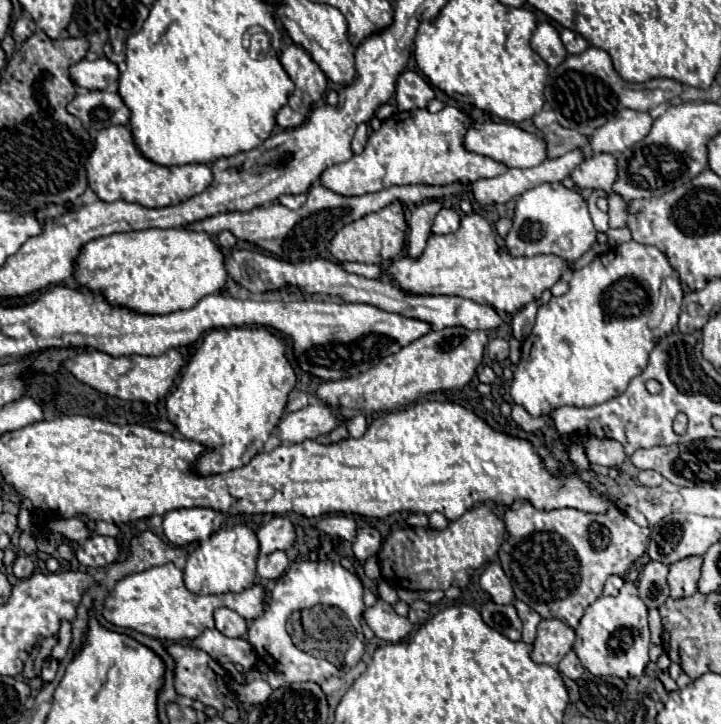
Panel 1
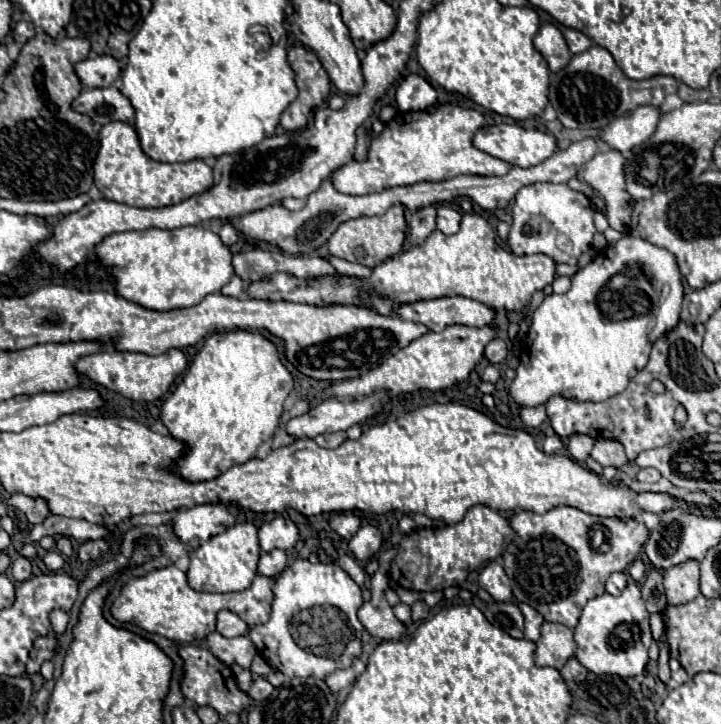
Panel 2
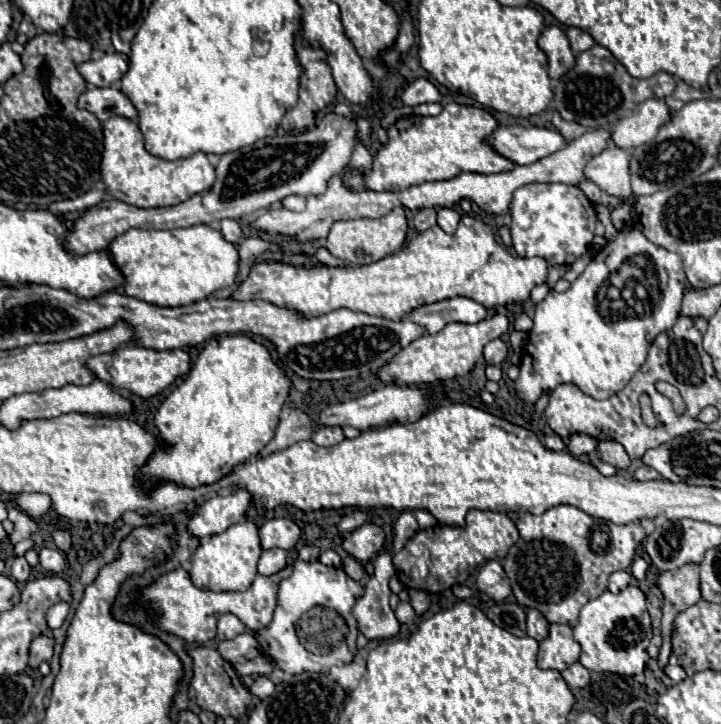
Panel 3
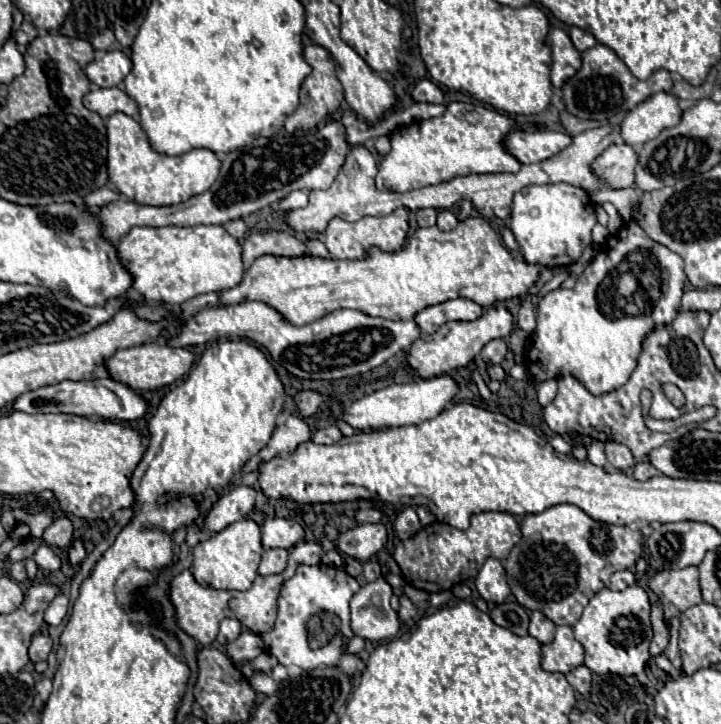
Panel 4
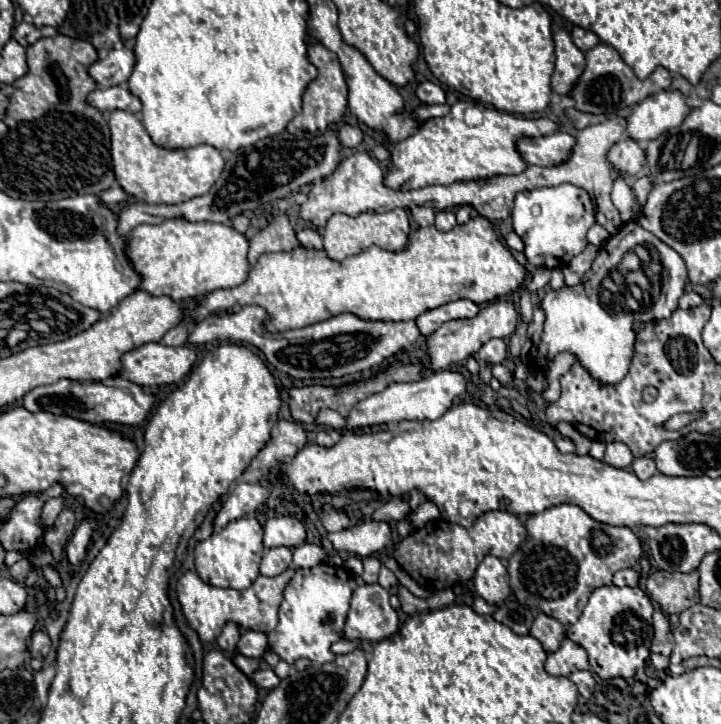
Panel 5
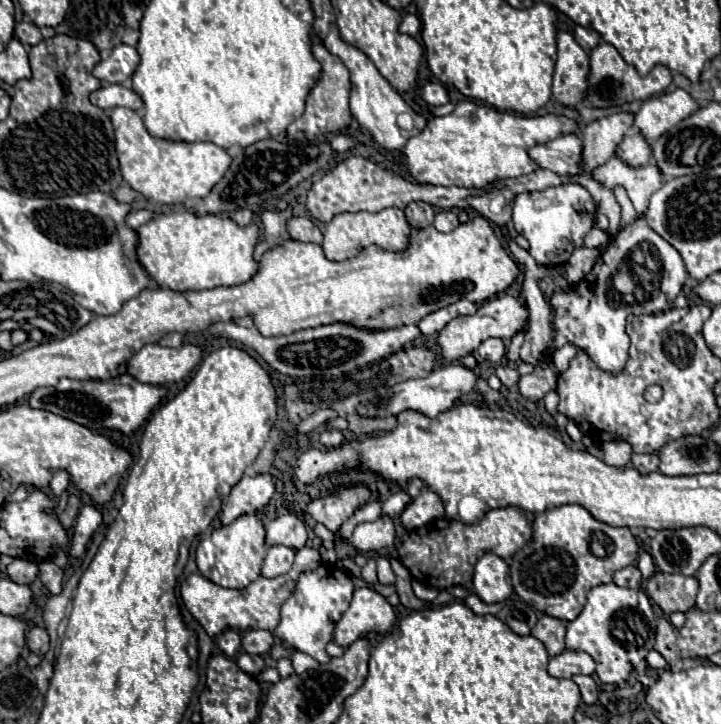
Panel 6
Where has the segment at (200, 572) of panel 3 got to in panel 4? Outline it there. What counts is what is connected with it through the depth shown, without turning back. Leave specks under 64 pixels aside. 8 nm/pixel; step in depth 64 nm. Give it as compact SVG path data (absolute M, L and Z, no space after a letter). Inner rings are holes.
M238 520L228 528L212 534L208 540L196 544L192 574L202 586L220 590L248 590L258 576L258 562L262 558L260 526L254 520Z

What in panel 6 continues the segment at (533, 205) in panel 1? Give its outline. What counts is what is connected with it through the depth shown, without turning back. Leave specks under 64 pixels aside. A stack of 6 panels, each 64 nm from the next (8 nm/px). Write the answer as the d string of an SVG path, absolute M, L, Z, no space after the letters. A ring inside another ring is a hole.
M560 184L556 188L546 188L540 192L524 192L516 196L512 208L512 222L518 234L522 234L530 242L530 254L538 264L544 266L560 266L566 264L570 254L576 248L584 246L586 232L594 226L596 204L590 192L576 184Z

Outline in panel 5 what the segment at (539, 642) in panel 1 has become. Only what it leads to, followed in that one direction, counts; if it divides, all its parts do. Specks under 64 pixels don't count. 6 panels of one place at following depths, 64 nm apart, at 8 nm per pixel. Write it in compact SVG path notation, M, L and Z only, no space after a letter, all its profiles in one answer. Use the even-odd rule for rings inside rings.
M564 638L560 650L548 654L546 672L552 676L570 676L576 670L590 670L588 654L584 648L576 646L570 638Z

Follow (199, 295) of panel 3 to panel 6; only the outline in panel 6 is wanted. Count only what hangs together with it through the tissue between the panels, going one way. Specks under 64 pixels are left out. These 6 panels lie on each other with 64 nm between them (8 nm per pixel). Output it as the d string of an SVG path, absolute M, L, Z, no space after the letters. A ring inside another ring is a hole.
M180 210L160 214L136 232L140 238L138 260L150 278L162 288L186 292L236 286L248 282L258 272L254 248L260 240L260 228L256 224L240 226L226 216L198 216L190 210Z

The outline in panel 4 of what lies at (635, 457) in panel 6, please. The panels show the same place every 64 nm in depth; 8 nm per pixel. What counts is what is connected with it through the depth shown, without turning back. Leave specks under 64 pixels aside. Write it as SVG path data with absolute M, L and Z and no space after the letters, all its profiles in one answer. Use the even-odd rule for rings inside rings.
M638 462L636 466L634 466L634 478L636 480L648 480L648 478L652 478L652 476L658 476L660 472L650 464L650 462Z

